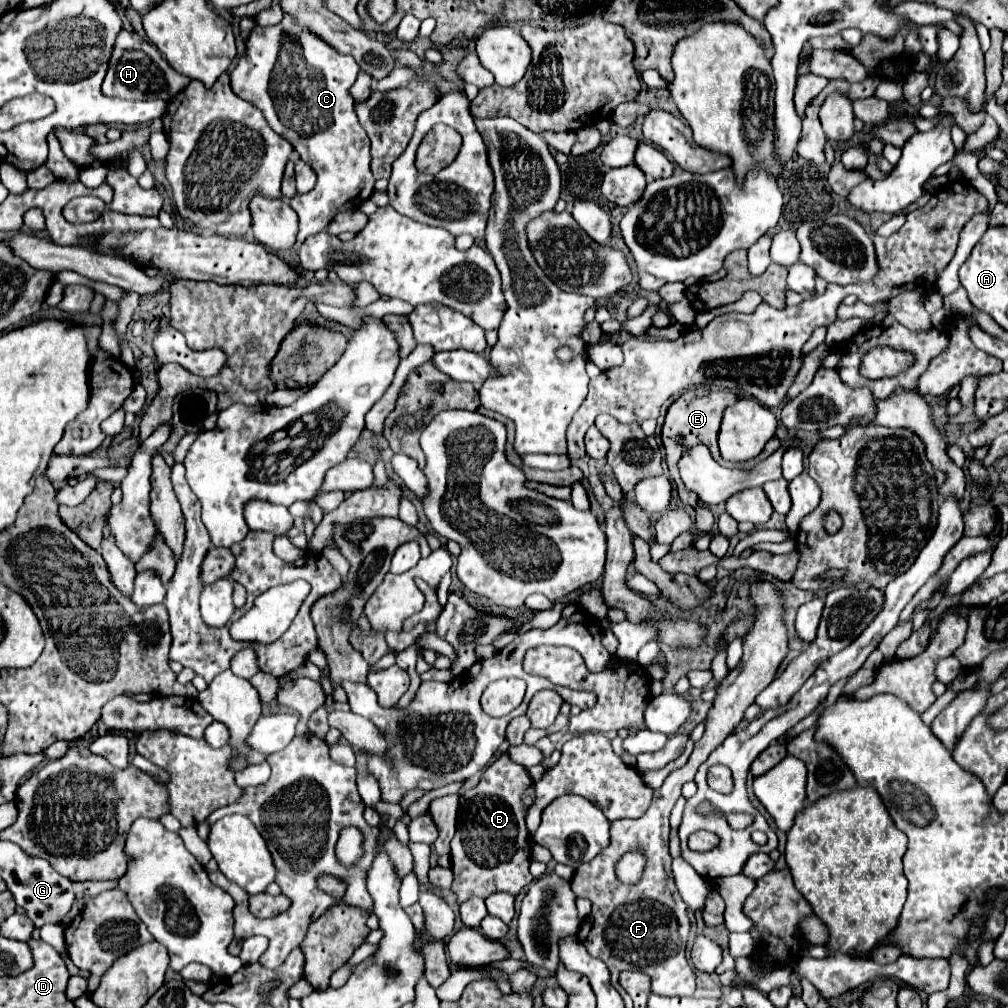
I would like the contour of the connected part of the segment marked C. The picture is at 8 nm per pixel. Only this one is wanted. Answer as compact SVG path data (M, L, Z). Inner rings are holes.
M284 14L284 18L274 26L254 26L248 42L246 52L240 56L236 68L232 70L232 90L252 102L256 108L260 108L268 120L268 124L292 144L292 148L298 152L298 156L310 164L318 176L318 182L312 192L294 196L290 200L290 206L296 210L300 218L300 232L298 242L294 248L298 248L306 236L318 234L324 230L332 218L344 208L346 202L352 202L358 198L358 204L372 196L376 178L370 172L370 140L364 132L364 128L358 122L358 116L354 112L354 100L350 96L350 86L354 84L356 76L360 72L360 66L352 56L344 56L336 52L330 44L320 40L312 30L304 28L300 22L296 22L292 16Z

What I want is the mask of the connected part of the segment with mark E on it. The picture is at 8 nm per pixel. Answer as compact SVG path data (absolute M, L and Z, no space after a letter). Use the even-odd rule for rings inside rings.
M688 388L682 392L682 396L678 400L672 402L672 406L668 408L668 414L666 414L666 422L664 422L664 428L662 428L662 444L666 448L666 464L668 464L668 470L670 470L670 476L674 478L676 486L678 486L678 492L680 492L680 498L682 502L694 506L692 500L686 500L690 498L690 494L686 494L686 488L680 484L680 478L678 478L678 472L676 472L676 458L674 458L674 442L676 444L706 444L712 452L712 456L718 460L718 462L724 462L720 452L718 452L718 430L720 430L720 420L722 420L722 414L724 414L724 408L732 402L736 402L736 394L728 392L728 390L710 390L710 388Z

